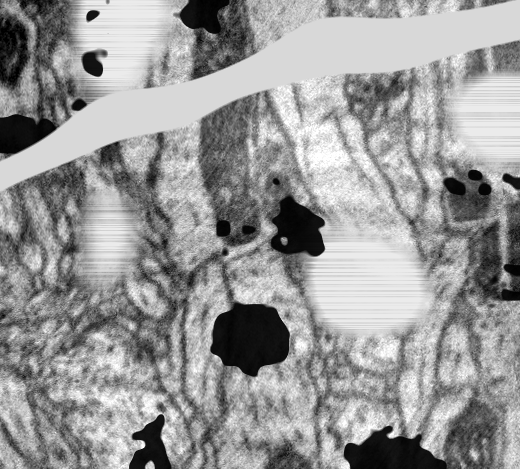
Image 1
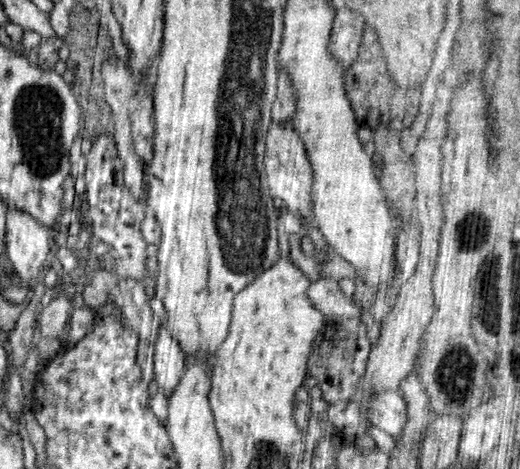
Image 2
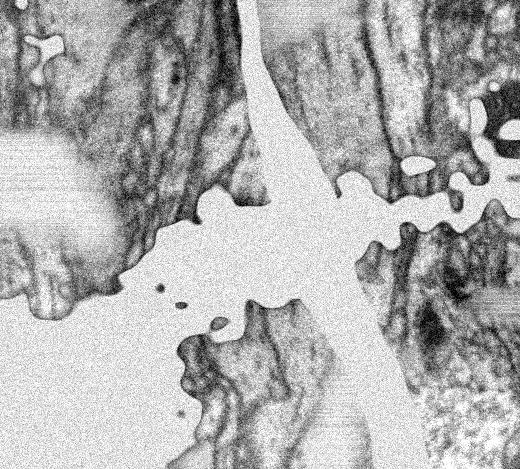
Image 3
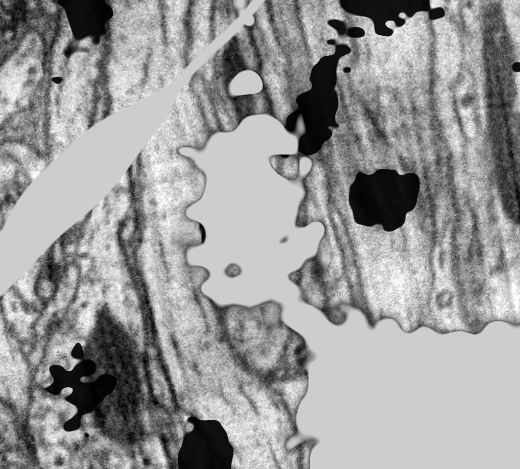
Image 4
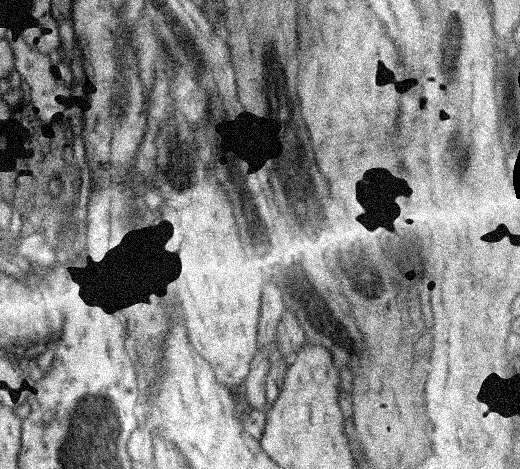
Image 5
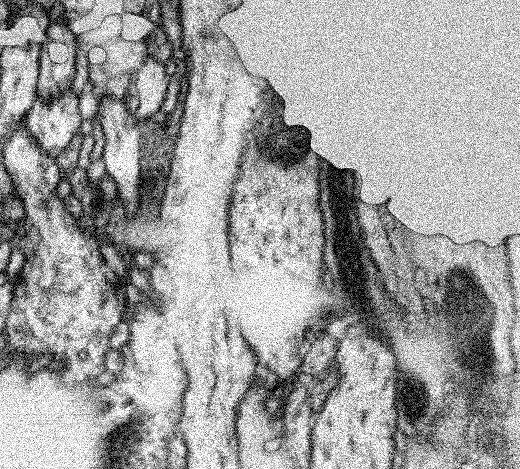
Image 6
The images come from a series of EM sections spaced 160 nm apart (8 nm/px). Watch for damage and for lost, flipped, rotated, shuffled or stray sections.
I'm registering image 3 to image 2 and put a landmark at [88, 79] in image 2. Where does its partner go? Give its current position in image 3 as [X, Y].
[455, 65]

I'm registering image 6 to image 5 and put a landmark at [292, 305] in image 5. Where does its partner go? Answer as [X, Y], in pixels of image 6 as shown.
[353, 316]

